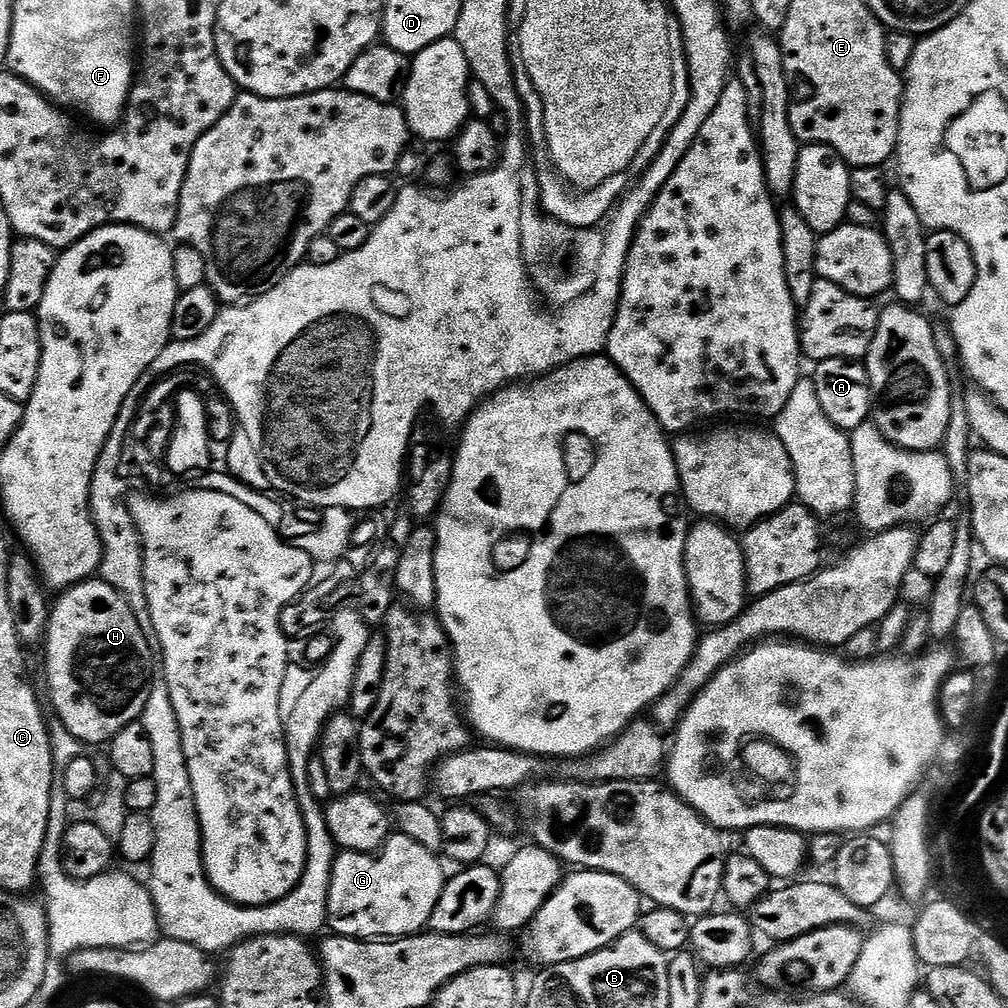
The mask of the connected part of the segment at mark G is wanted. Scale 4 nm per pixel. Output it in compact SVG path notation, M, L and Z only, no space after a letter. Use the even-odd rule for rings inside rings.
M399 834L389 835L375 854L341 851L333 862L328 887L327 927L337 936L353 936L355 940L423 933L446 883L446 871L439 859L426 846L418 846L414 838Z

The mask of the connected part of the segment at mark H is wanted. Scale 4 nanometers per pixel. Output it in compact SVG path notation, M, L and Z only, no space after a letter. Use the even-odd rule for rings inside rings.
M99 578L83 580L81 584L75 584L73 588L63 589L57 596L60 597L57 600L55 597L48 614L48 631L42 645L42 653L44 652L45 658L48 659L49 678L64 684L64 689L56 688L53 690L52 704L56 707L56 712L60 715L60 720L64 723L65 730L74 739L81 740L84 744L101 744L101 746L104 746L116 737L118 730L137 723L142 713L144 713L146 698L150 698L150 686L152 685L152 673L154 671L152 648L148 645L151 644L150 638L146 634L142 634L142 626L138 626L138 618L134 618L134 610L130 610L126 598L122 598L122 594L118 594L118 590L114 590L114 586L110 586L105 580Z

